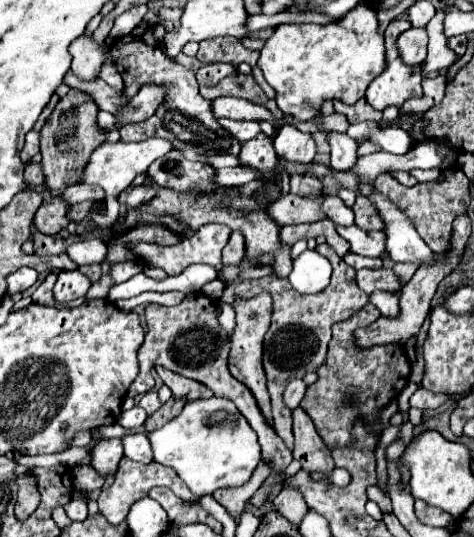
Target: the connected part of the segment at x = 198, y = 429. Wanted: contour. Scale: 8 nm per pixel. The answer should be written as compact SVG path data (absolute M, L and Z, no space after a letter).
M220 397L186 403L176 419L150 433L148 439L154 449L154 459L166 467L172 467L194 495L208 495L210 491L222 487L244 485L262 459L256 433L244 415L232 401Z

